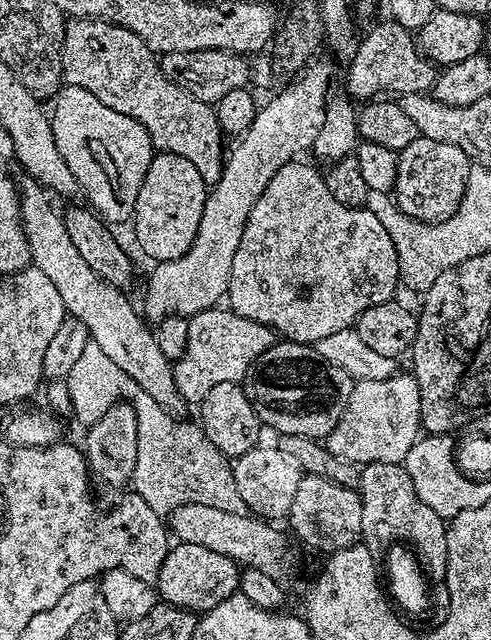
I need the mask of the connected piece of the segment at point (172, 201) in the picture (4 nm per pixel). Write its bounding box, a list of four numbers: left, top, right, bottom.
[133,152,209,262]

